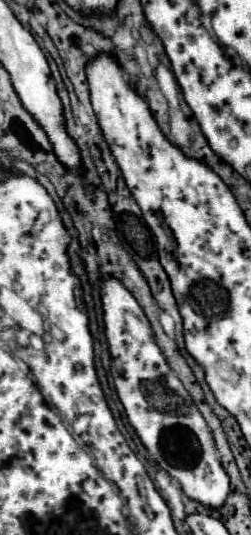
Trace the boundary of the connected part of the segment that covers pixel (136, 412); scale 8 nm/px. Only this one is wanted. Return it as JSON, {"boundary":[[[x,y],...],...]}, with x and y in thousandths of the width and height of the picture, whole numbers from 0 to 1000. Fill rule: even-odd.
{"boundary":[[[426,520],[410,523],[410,579],[418,579],[418,624],[426,624],[426,639],[434,639],[434,658],[442,658],[442,695],[458,703],[458,725],[474,736],[474,748],[498,763],[498,774],[522,789],[522,796],[546,804],[562,826],[578,830],[578,837],[594,841],[594,849],[610,852],[610,860],[673,882],[673,890],[689,897],[705,897],[729,912],[729,920],[849,953],[873,953],[896,938],[896,931],[912,927],[920,912],[912,912],[912,890],[880,871],[873,849],[857,849],[857,822],[849,811],[817,789],[817,781],[801,778],[801,770],[785,766],[785,759],[761,751],[753,755],[753,736],[737,725],[721,725],[721,710],[689,699],[689,692],[673,688],[641,650],[618,643],[610,636],[610,621],[594,613],[594,598],[578,591],[578,583],[562,579],[562,572],[546,568],[546,561],[530,557],[530,550],[458,520]],[[506,591],[530,591],[546,602],[570,606],[570,617],[586,621],[586,628],[538,624],[522,621],[514,606],[506,606]]]}

